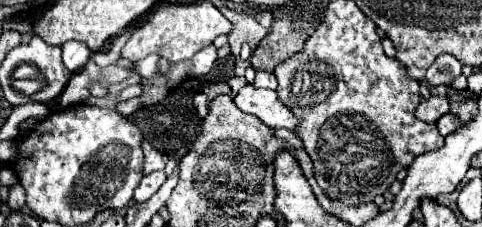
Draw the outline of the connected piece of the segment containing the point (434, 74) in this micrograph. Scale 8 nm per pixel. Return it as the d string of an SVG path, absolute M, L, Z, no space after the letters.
M440 55L426 73L426 81L430 85L452 85L452 81L462 73L462 65L452 55Z

